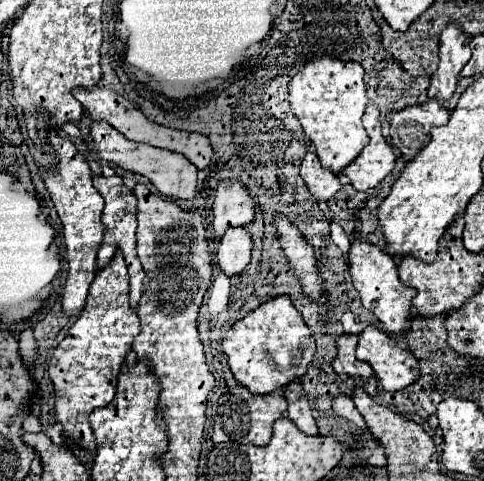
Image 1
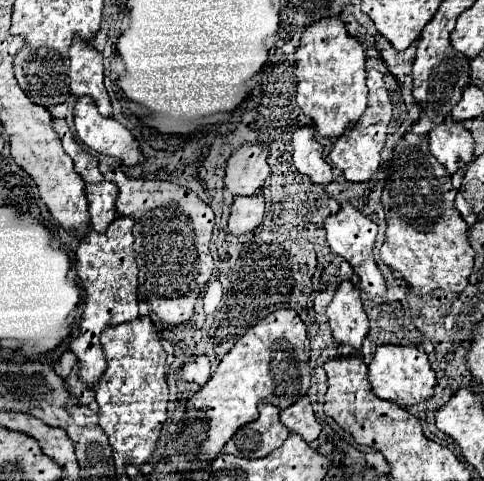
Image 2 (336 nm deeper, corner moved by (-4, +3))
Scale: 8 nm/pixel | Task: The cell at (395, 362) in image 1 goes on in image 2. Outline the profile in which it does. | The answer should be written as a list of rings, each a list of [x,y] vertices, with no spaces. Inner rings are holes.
[[[381,345],[381,347],[377,347],[377,353],[369,365],[369,383],[373,387],[373,393],[379,399],[391,401],[399,407],[409,407],[409,405],[417,405],[417,403],[433,397],[437,377],[429,365],[429,359],[427,359],[423,347]]]

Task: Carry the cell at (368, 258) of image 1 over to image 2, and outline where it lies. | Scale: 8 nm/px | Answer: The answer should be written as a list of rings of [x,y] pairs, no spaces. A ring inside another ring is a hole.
[[[343,203],[341,209],[333,215],[329,215],[323,223],[325,231],[327,231],[327,243],[331,247],[331,253],[337,253],[341,255],[351,267],[353,267],[353,273],[359,275],[359,289],[369,293],[371,297],[379,297],[383,295],[387,289],[385,289],[385,279],[373,259],[373,245],[375,245],[375,237],[377,237],[377,225],[367,219],[363,213],[359,213],[351,203]]]

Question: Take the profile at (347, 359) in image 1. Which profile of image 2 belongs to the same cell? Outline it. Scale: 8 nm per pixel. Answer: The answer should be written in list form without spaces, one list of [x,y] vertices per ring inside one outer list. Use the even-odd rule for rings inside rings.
[[[343,279],[337,287],[327,307],[327,317],[335,341],[347,343],[355,351],[359,351],[361,341],[369,333],[369,319],[363,311],[359,289],[349,279]]]

